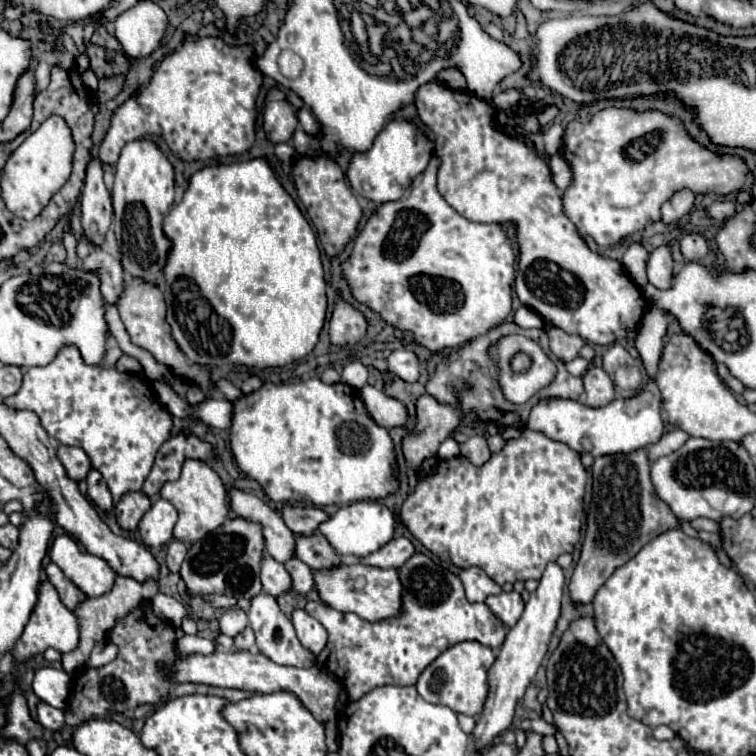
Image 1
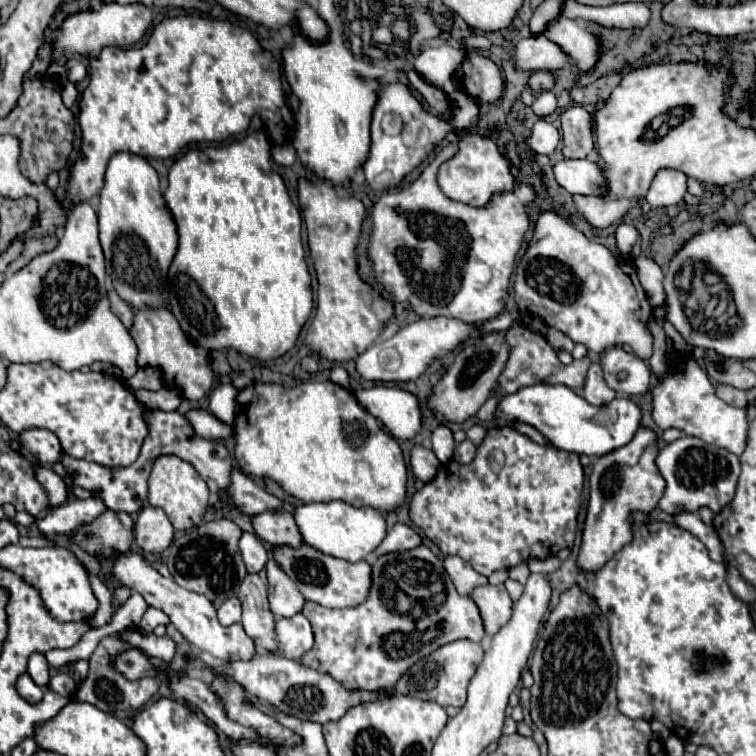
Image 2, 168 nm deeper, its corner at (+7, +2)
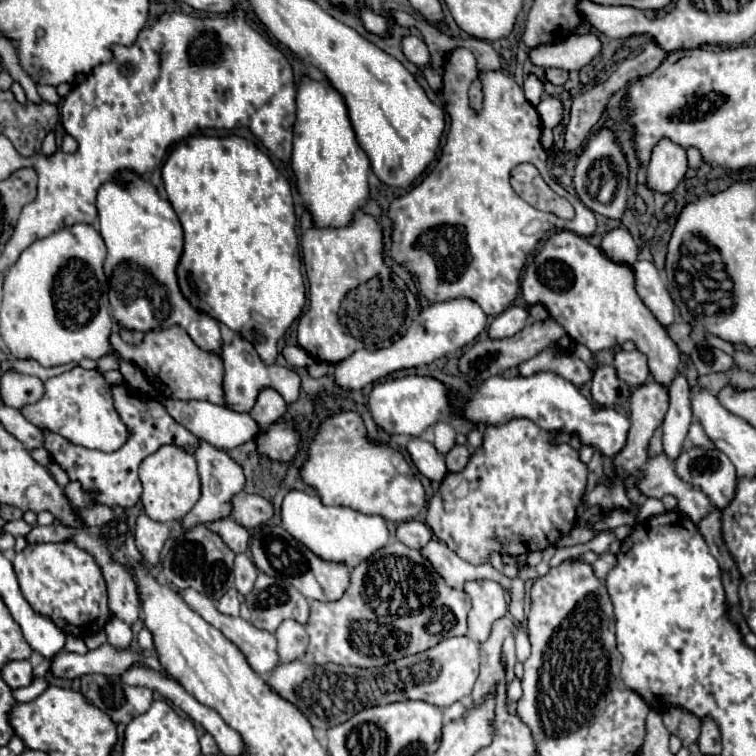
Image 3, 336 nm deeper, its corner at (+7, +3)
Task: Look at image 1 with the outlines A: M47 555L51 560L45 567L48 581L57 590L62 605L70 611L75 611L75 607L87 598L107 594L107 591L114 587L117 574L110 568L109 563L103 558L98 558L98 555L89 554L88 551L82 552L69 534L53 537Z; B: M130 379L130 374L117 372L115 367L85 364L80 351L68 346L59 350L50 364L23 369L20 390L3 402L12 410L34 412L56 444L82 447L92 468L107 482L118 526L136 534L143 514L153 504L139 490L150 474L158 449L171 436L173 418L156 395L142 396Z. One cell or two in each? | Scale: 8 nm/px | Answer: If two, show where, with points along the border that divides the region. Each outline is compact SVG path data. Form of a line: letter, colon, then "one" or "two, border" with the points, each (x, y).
A: two, border (51, 561), (70, 579), (89, 596)
B: two, border (138, 491), (127, 491), (117, 501), (116, 506)

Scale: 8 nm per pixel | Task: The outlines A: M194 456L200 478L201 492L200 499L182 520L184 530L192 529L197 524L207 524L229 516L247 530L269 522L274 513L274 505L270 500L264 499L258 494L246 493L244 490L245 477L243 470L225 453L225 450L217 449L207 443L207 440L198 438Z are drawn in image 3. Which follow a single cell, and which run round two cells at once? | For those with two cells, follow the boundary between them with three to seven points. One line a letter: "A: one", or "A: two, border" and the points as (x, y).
A: two, border (243, 490), (230, 500), (230, 515)

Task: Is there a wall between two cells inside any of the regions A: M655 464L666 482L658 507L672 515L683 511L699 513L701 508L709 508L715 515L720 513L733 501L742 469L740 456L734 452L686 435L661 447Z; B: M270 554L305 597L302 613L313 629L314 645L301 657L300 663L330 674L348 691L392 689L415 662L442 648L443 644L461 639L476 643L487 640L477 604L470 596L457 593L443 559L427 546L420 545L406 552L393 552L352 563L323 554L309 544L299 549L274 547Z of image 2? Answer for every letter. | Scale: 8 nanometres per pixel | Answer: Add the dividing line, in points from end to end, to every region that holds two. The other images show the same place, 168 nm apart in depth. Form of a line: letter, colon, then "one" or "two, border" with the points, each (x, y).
A: one
B: two, border (371, 560), (369, 594), (357, 606), (328, 608), (312, 600), (306, 601)

